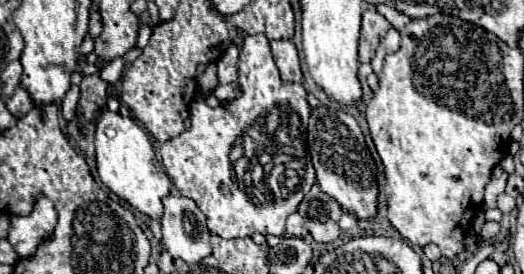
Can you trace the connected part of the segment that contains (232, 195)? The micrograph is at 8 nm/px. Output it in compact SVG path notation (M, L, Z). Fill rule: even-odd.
M265 35L245 37L241 53L239 53L239 77L237 83L241 87L241 97L221 103L217 109L211 109L205 101L195 101L189 107L191 113L191 129L183 131L179 137L173 137L161 145L161 157L165 171L177 191L189 199L193 199L199 209L207 217L207 227L211 233L217 233L223 239L249 237L253 233L261 235L285 235L285 219L297 211L301 199L317 181L315 169L311 163L311 155L307 149L307 119L311 107L305 99L307 91L301 83L285 83L279 77L277 65L273 61L269 41ZM235 137L243 137L245 151L243 155L249 159L247 171L235 173L233 163L227 153L231 153L231 145L235 145Z

